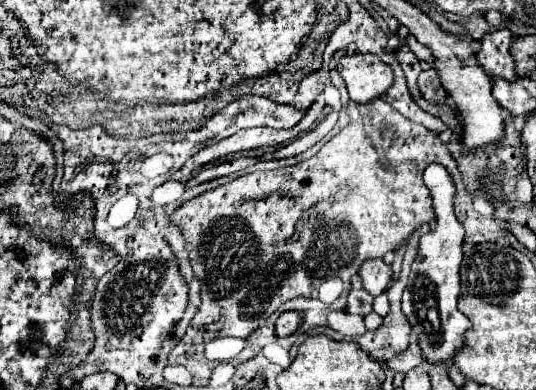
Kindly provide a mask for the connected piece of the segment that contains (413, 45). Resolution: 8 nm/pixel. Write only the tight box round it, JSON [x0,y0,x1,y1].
[406,34,436,66]

